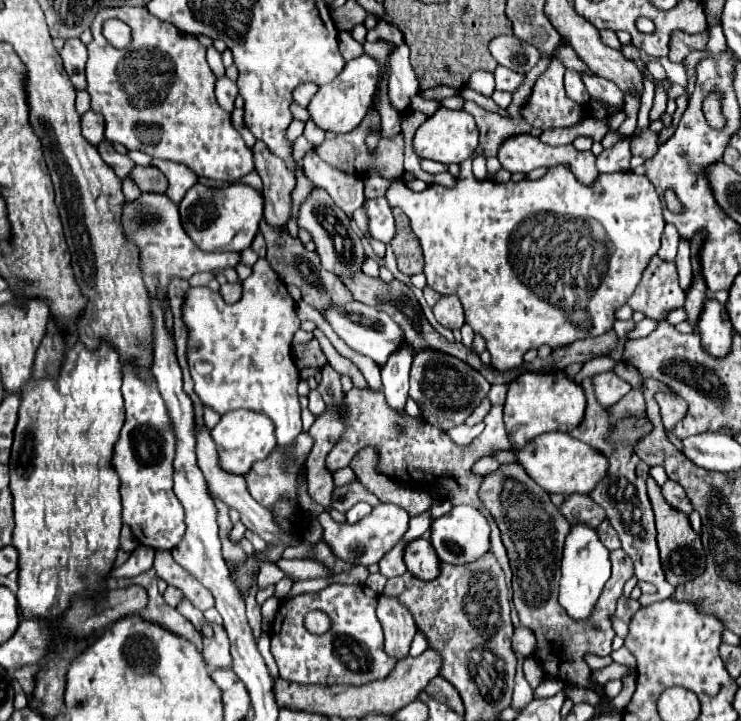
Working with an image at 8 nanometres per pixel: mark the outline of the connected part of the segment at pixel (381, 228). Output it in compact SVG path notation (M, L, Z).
M375 197L365 201L363 207L369 217L369 225L367 225L369 235L375 241L381 241L387 245L395 237L395 223L393 223L393 213L389 203L385 201L385 197Z

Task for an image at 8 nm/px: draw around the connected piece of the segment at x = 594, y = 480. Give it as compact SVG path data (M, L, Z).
M545 433L533 439L529 445L513 451L517 453L517 461L539 487L543 487L547 493L561 493L565 497L573 493L593 491L597 483L605 479L609 469L609 459L601 451L571 437L569 433Z

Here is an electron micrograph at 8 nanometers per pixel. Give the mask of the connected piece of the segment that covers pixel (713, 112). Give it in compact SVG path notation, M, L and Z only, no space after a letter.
M709 95L703 103L703 111L705 111L705 117L707 121L713 125L713 127L723 127L725 119L721 117L721 103L719 103L719 97L717 95Z

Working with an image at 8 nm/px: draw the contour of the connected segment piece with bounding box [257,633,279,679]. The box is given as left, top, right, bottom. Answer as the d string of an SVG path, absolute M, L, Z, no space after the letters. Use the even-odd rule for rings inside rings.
M263 633L263 635L259 637L257 647L259 647L259 653L263 655L263 659L265 659L265 663L267 663L269 675L271 675L273 679L277 679L277 677L279 677L279 671L277 671L277 665L275 665L273 655L271 655L271 651L269 651L269 635L267 635L267 633Z

